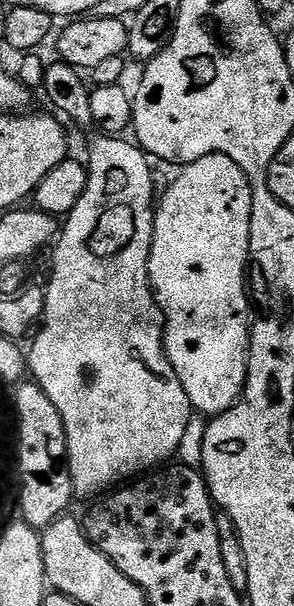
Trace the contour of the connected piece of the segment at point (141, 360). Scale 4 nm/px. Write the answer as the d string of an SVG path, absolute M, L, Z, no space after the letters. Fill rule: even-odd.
M102 134L97 138L101 139L95 140L89 147L87 189L83 189L83 197L79 197L79 205L75 205L75 209L71 209L71 213L64 220L59 231L59 238L52 248L52 251L54 250L53 272L50 273L49 283L47 282L45 287L45 314L36 332L37 340L34 341L33 348L28 348L27 351L27 367L32 378L43 389L43 393L51 397L55 409L59 409L63 417L63 429L69 450L69 475L73 479L73 494L80 498L81 495L85 499L90 498L89 500L104 496L110 489L150 469L160 468L166 461L172 460L179 449L179 441L183 441L183 433L187 433L189 418L195 413L187 393L183 393L183 385L179 385L179 377L175 377L175 369L165 352L165 318L157 304L157 297L153 294L152 287L149 286L149 254L153 244L153 216L155 214L153 171L149 168L150 156L146 155L136 142L129 140L128 143L128 138L107 134Z

